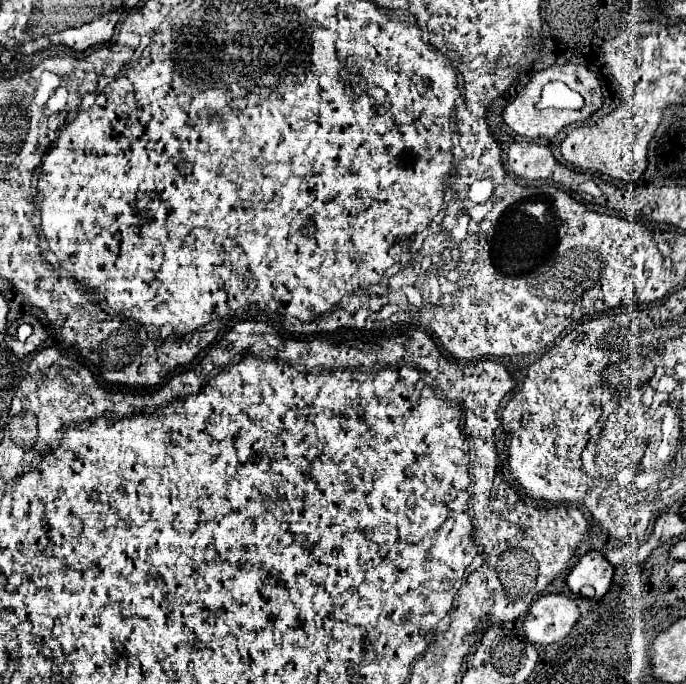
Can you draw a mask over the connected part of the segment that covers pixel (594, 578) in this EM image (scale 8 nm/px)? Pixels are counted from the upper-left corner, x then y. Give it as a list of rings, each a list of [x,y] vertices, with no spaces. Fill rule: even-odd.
[[[587,552],[571,568],[567,576],[567,586],[571,588],[571,592],[579,594],[581,586],[589,584],[595,588],[595,598],[601,598],[609,590],[611,578],[613,578],[613,566],[605,560],[605,556],[601,552]]]

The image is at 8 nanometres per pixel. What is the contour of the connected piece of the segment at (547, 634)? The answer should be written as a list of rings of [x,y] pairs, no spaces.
[[[563,594],[541,596],[527,612],[523,630],[533,644],[553,644],[563,640],[579,618],[577,602]]]

